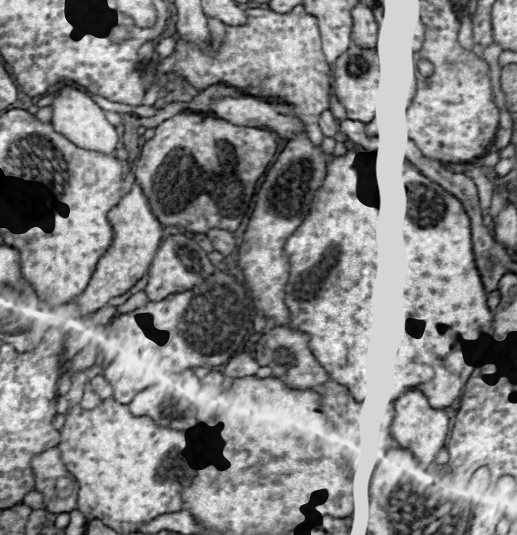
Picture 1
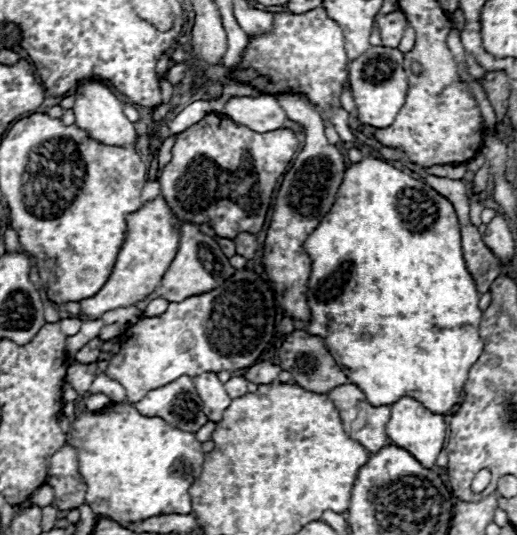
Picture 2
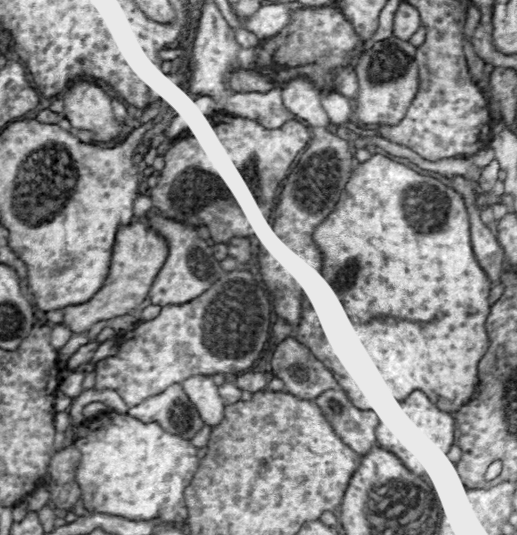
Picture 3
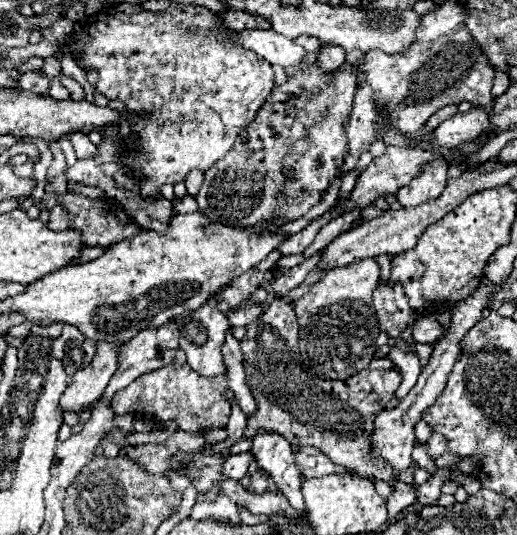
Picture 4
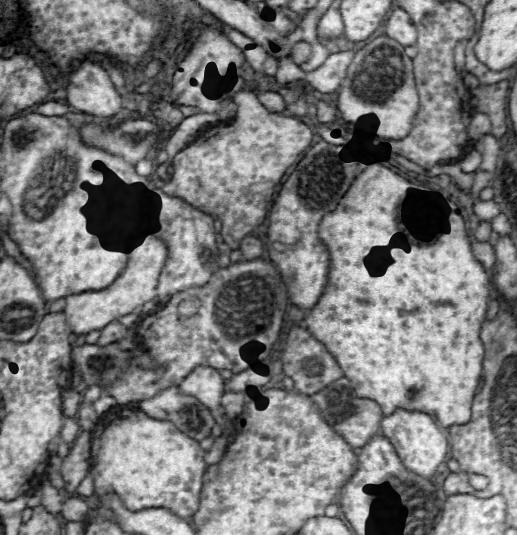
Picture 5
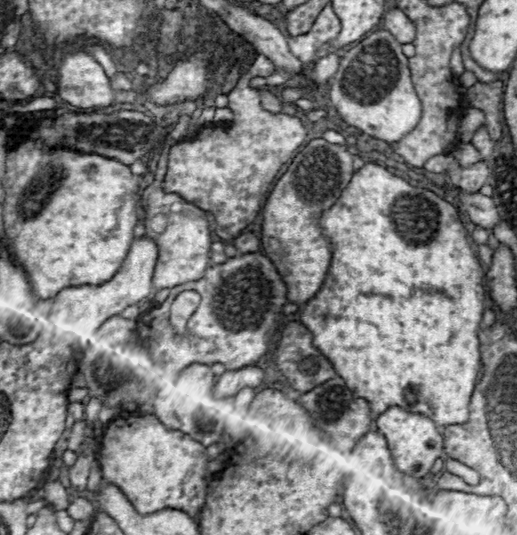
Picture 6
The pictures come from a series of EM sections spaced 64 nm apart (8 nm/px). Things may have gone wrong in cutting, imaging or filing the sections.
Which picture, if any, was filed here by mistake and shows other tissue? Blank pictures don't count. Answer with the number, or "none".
4

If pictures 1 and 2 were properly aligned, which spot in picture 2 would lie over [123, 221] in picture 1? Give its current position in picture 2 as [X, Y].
[144, 224]

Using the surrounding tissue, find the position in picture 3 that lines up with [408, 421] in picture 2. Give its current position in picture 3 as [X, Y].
[417, 415]

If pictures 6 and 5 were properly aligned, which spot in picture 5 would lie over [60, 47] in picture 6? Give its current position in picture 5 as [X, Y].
[65, 50]

